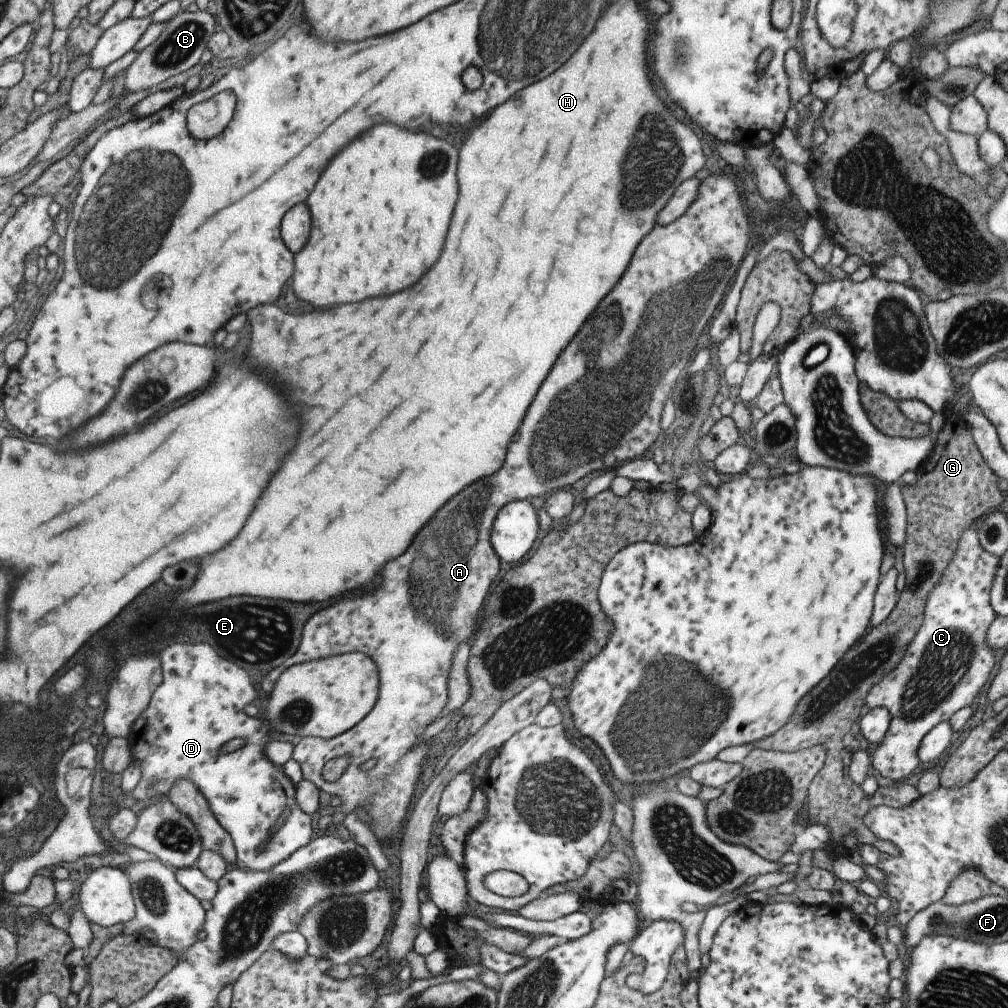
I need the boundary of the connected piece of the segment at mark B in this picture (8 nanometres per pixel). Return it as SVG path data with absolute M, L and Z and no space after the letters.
M183 11L166 24L165 32L139 53L129 67L126 68L122 88L127 93L139 92L159 86L161 82L169 80L171 76L183 74L199 64L203 52L208 49L211 38L219 30L218 20L207 12L196 13Z

